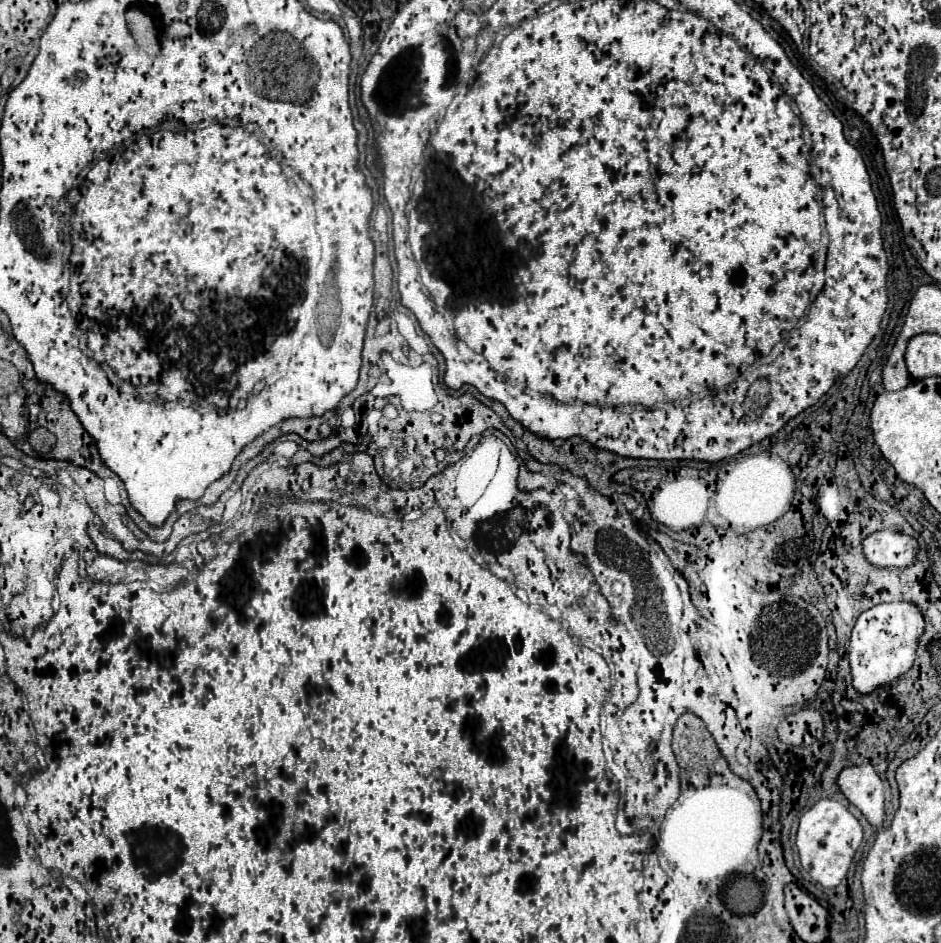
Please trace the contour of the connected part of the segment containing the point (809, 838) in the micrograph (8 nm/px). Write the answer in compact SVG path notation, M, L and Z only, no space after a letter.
M819 800L815 806L811 806L801 818L797 828L797 850L801 858L801 866L809 872L809 876L825 886L835 888L847 874L851 860L863 840L863 830L859 820L837 800Z

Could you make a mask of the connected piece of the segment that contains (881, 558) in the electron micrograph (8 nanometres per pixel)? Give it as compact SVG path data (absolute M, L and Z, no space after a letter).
M879 530L863 540L863 554L873 566L905 568L915 562L917 550L915 538L893 530Z

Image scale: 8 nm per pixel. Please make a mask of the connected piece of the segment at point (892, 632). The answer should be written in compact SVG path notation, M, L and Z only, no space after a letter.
M909 602L879 604L865 610L851 632L849 664L853 676L853 688L859 694L871 694L873 690L899 680L915 660L917 640L923 634L923 616L919 608Z

